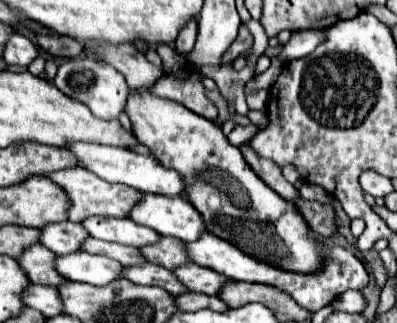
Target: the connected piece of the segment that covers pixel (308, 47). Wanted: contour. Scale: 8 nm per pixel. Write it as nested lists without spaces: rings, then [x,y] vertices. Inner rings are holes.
[[[304,30],[304,32],[292,32],[290,42],[282,46],[282,50],[276,58],[280,62],[290,62],[294,58],[304,58],[306,54],[314,52],[314,48],[324,40],[322,30]]]

